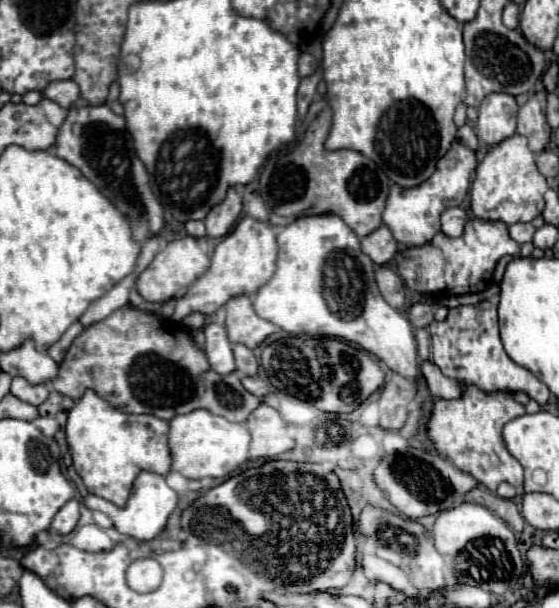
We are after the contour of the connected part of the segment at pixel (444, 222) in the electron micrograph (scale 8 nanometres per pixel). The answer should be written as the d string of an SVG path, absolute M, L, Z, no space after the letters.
M447 208L443 214L441 214L441 230L447 234L447 236L461 236L463 234L463 226L467 222L467 212L463 208Z

